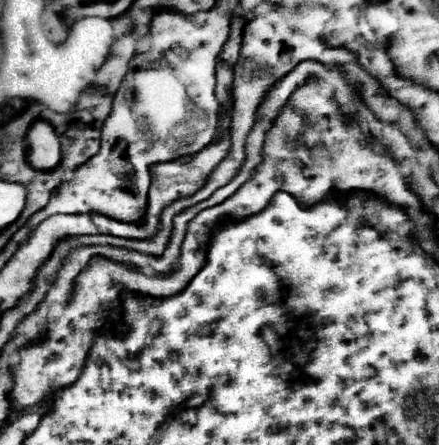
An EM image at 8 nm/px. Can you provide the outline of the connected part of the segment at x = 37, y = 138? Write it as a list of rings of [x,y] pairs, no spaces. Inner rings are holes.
[[[36,119],[26,133],[26,159],[36,169],[54,169],[60,161],[60,139],[50,121]]]

